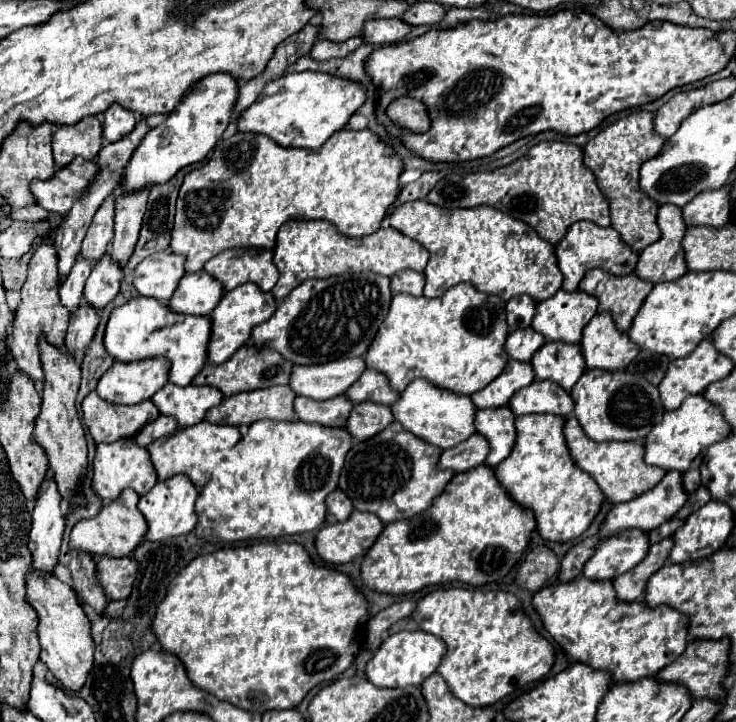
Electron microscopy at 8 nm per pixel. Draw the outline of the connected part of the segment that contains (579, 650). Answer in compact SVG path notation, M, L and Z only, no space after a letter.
M609 580L555 582L541 588L531 600L545 630L561 642L565 656L585 662L595 670L607 670L615 684L653 678L669 666L687 644L687 618L669 606L647 608L643 602L619 602Z

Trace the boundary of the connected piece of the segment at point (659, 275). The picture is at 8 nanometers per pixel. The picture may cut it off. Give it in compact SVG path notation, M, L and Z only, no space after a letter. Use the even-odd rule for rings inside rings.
M659 206L657 226L661 230L661 238L639 252L639 262L635 266L635 274L651 284L669 282L687 272L685 258L681 254L681 238L685 234L681 210L677 206Z

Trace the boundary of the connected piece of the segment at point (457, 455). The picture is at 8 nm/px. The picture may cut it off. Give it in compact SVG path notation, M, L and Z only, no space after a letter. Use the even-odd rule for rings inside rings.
M477 434L469 436L465 442L457 444L455 448L449 448L441 454L437 468L439 470L451 470L451 472L467 472L471 468L477 468L485 462L485 454L489 452L489 446L485 446L485 438L477 438Z

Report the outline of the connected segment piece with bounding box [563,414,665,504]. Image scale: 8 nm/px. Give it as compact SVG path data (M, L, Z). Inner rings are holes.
M573 414L567 418L563 430L565 430L563 434L565 434L569 454L573 456L571 458L573 464L577 468L581 468L583 472L587 472L597 482L603 496L613 504L641 496L643 492L651 490L665 476L665 472L657 470L655 466L645 466L641 442L603 442L603 444L589 442L581 434L581 426Z

